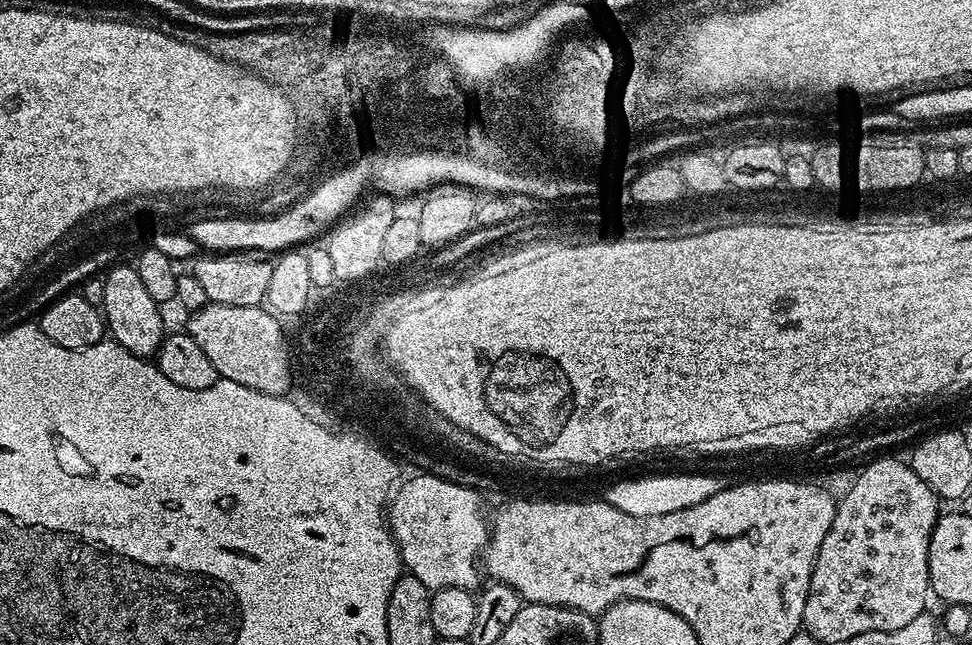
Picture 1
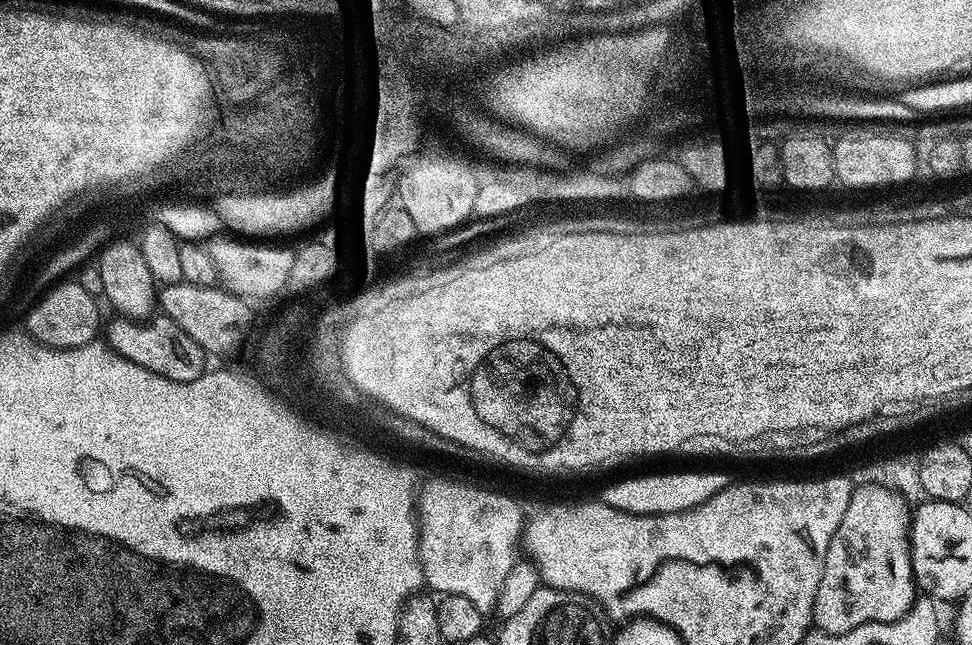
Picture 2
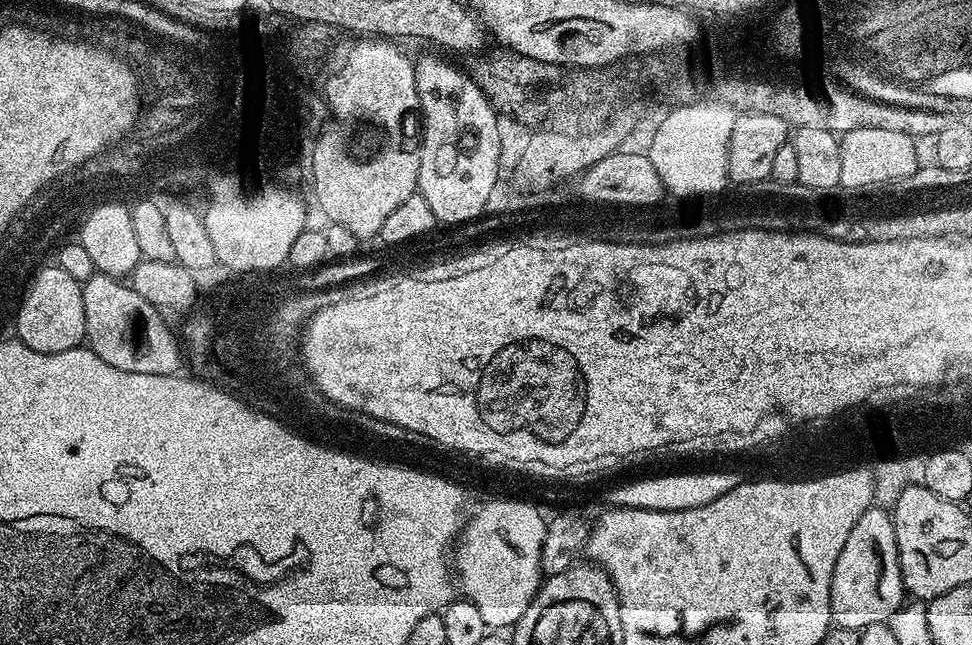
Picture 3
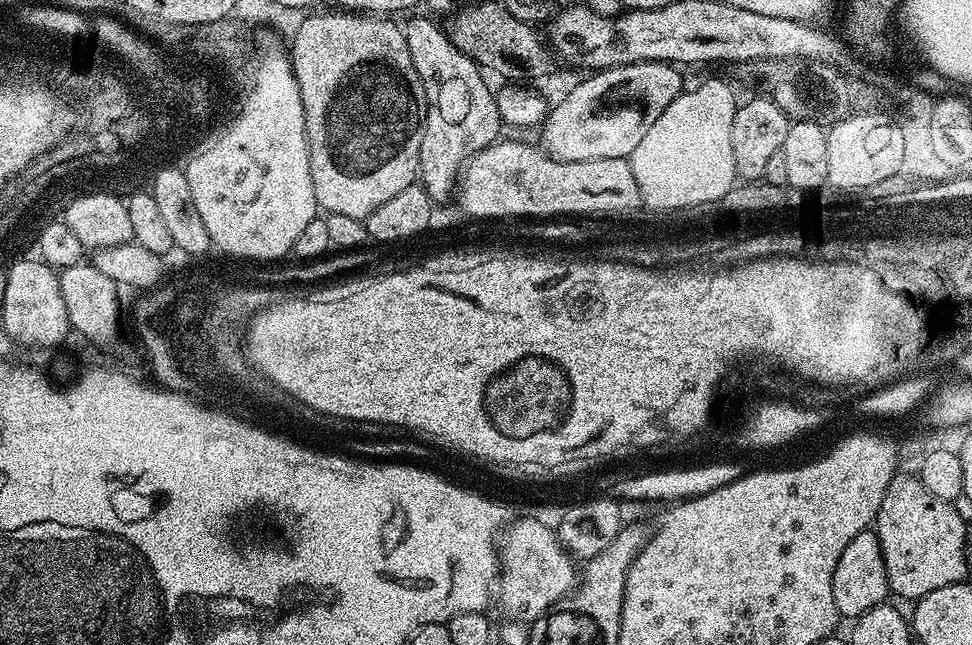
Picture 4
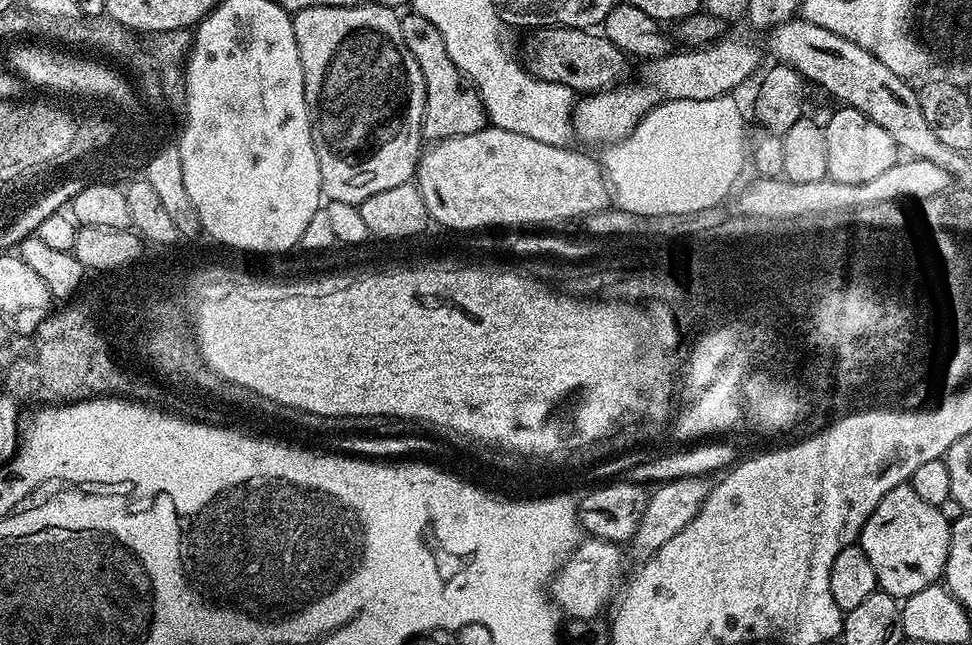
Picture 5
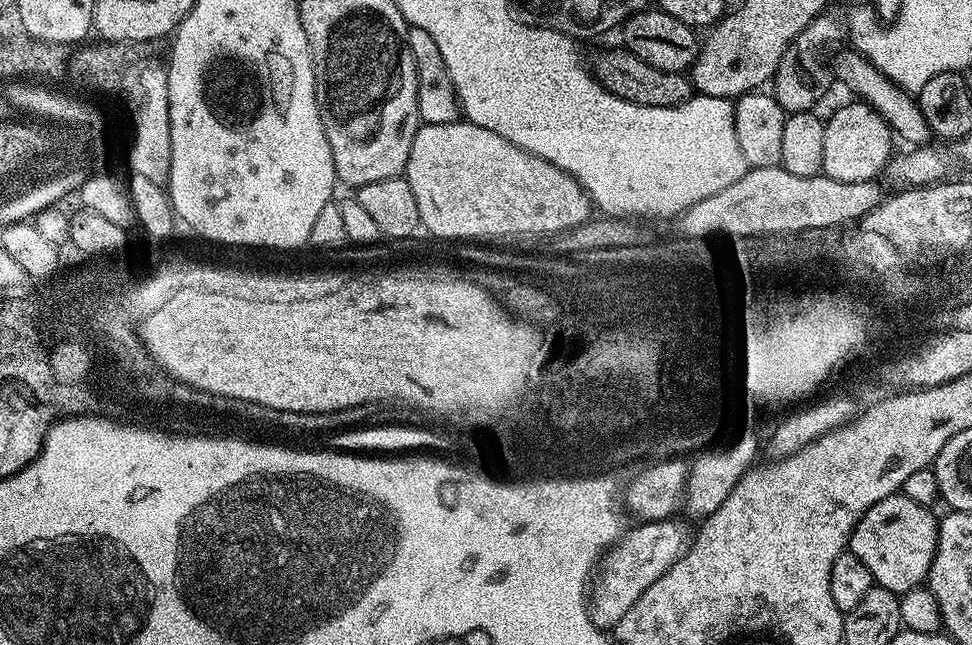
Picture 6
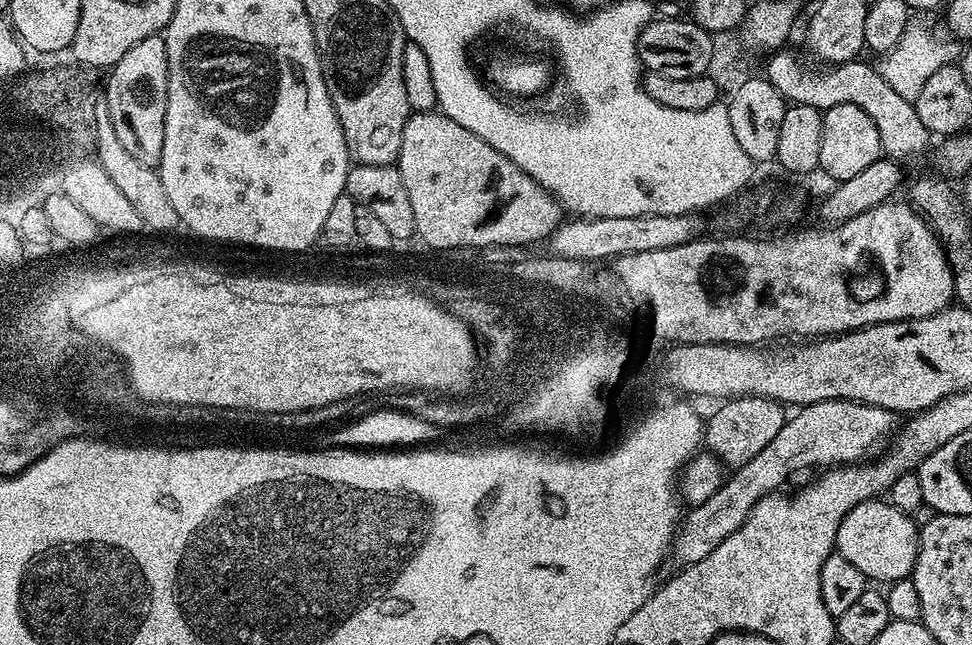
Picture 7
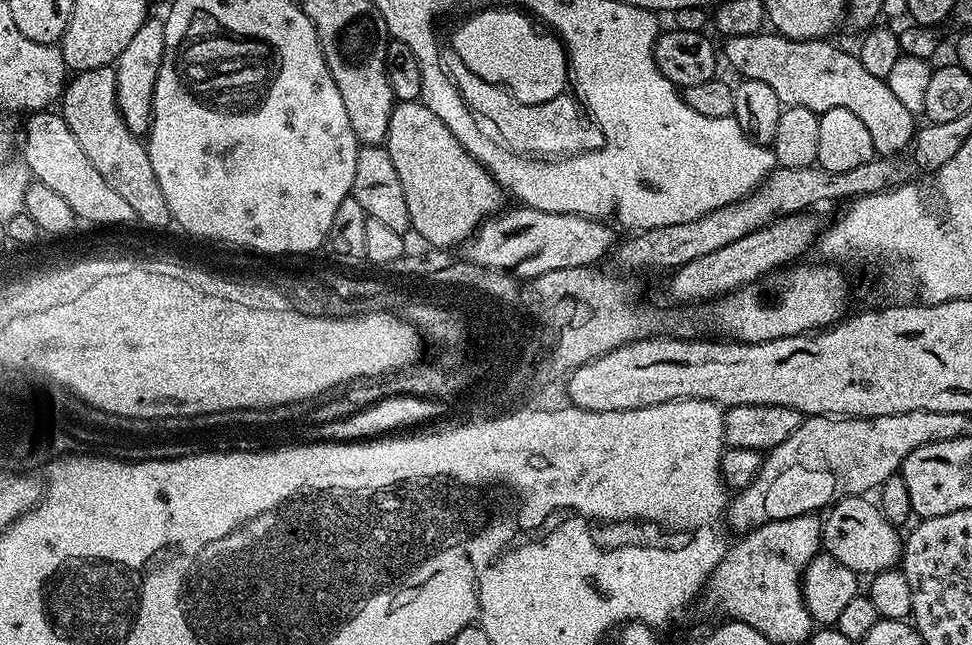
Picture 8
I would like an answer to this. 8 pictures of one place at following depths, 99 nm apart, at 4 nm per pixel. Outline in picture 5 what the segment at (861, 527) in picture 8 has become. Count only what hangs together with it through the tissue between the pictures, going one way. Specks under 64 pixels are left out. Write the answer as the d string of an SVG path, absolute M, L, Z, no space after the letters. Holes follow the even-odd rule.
M911 483L899 484L890 490L862 526L858 541L866 558L870 558L870 566L874 566L879 591L903 602L918 594L918 590L937 583L944 575L951 529L951 523L940 509L930 506L930 502L922 502L922 498L914 494Z

